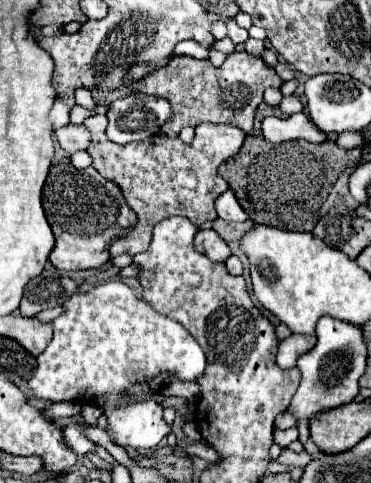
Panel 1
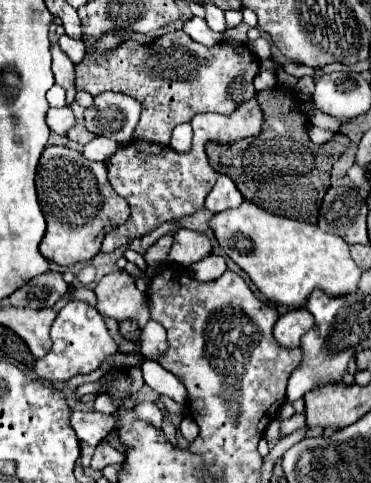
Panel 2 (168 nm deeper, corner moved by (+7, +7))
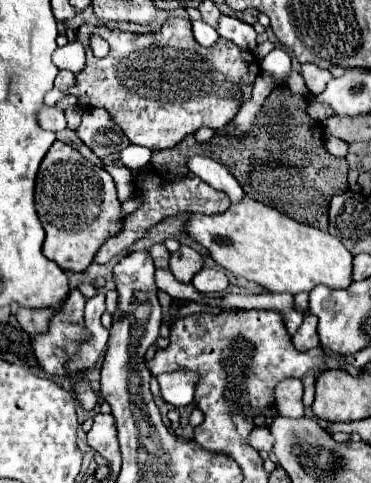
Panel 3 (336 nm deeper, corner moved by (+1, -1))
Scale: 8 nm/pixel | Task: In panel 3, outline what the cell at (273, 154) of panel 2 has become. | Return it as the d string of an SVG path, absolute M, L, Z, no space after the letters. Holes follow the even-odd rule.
M276 86L270 92L248 136L240 140L214 136L210 142L198 142L190 134L174 148L152 152L152 166L162 176L180 178L186 174L186 160L196 154L210 156L224 164L250 198L276 208L296 222L304 222L320 230L328 230L330 198L348 190L348 162L326 152L322 124L308 116L306 98L292 94L288 86Z

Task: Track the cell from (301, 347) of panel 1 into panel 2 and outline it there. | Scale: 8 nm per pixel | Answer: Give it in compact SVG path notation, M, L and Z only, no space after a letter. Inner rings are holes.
M306 308L292 310L278 318L274 326L274 338L284 348L298 348L300 338L304 336L304 332L308 332L308 328L312 328L312 324L314 324L314 316Z

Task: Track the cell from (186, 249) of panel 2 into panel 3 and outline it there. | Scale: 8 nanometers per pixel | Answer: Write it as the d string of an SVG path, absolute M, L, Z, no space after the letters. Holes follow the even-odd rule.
M180 246L180 250L170 256L170 272L178 282L184 284L188 284L192 276L202 270L202 266L204 266L204 256L190 246Z

